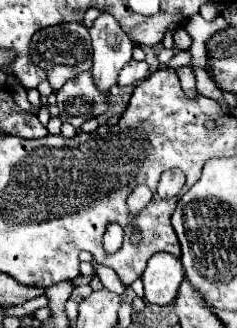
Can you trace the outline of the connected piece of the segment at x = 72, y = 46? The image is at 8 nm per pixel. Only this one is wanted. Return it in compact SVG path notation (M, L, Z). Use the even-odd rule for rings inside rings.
M73 22L43 28L43 30L35 32L35 36L31 38L29 56L31 56L33 64L37 64L39 68L43 68L47 72L47 80L51 82L53 90L59 90L67 80L71 80L91 68L93 50L91 50L89 32L83 24L73 24Z

